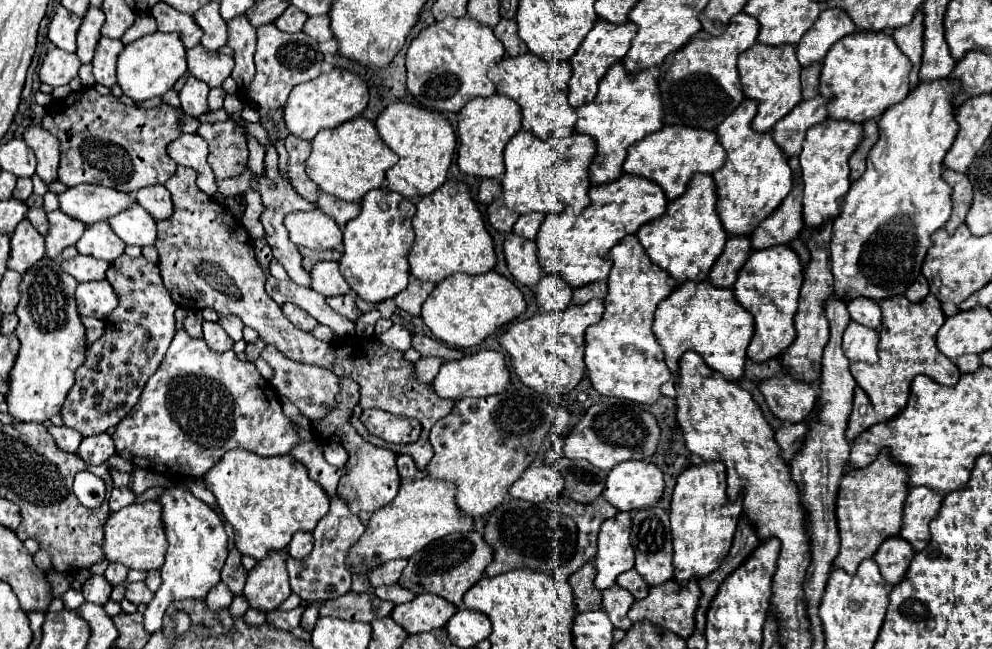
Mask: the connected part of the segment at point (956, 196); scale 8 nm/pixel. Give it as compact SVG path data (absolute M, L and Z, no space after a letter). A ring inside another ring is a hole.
M944 169L944 179L952 185L954 193L952 193L952 203L954 203L954 209L952 209L952 215L948 219L948 223L944 225L948 233L954 233L956 227L964 221L966 213L968 213L968 207L972 205L972 183L968 179L966 173L956 173L952 169Z

